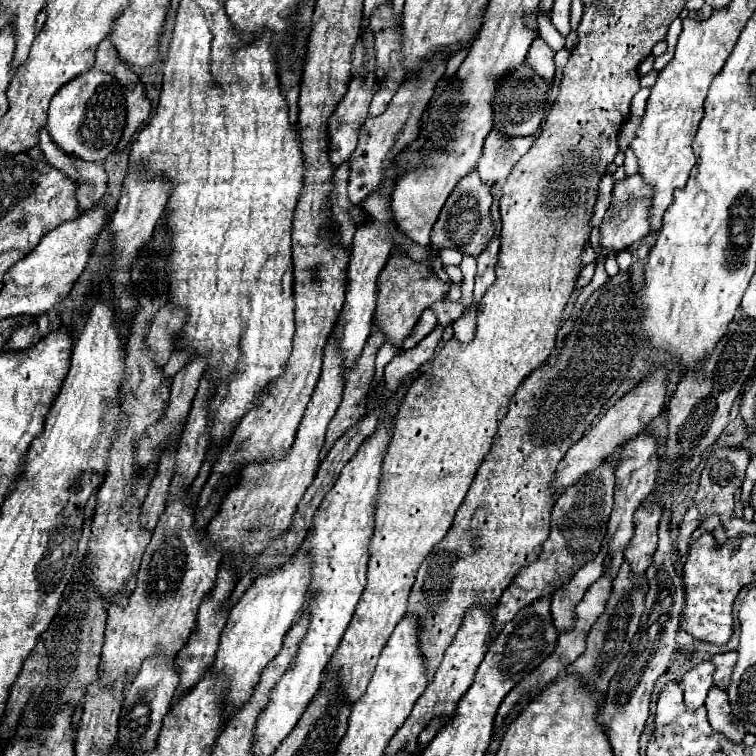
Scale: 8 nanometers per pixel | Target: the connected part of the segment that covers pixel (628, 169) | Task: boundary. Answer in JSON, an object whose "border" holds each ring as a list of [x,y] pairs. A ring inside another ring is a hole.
{"border":[[[628,147],[628,149],[625,151],[624,167],[626,177],[638,172],[638,161],[633,150],[630,147]]]}

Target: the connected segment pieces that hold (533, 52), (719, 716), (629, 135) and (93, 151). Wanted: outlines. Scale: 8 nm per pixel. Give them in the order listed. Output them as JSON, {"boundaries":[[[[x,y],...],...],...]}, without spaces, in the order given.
{"boundaries":[[[[536,38],[528,50],[526,62],[544,78],[552,80],[554,78],[554,52],[550,50],[550,46],[542,40]]],[[[712,686],[706,698],[706,710],[708,710],[708,722],[716,732],[722,732],[726,738],[730,738],[732,742],[742,742],[746,730],[744,730],[744,722],[740,722],[730,708],[730,698],[728,692]]],[[[628,120],[628,122],[624,124],[624,128],[622,128],[622,136],[620,136],[620,148],[622,148],[622,150],[626,150],[628,142],[634,140],[638,126],[640,126],[640,120],[636,120],[636,122],[630,122],[630,120]]],[[[94,68],[76,76],[66,86],[62,86],[54,94],[48,108],[46,128],[52,140],[68,154],[92,162],[100,162],[110,152],[116,150],[124,126],[126,126],[126,100],[122,86],[114,80],[114,76]]]]}

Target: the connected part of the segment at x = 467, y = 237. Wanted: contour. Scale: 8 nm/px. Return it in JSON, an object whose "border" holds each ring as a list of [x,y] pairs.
{"border":[[[476,170],[462,178],[458,186],[452,190],[448,202],[444,204],[434,228],[432,228],[432,246],[436,250],[440,248],[454,248],[462,254],[476,256],[480,250],[484,250],[484,242],[488,242],[488,234],[492,234],[492,224],[488,222],[488,210],[492,206],[492,194],[490,190],[480,182],[480,176]]]}

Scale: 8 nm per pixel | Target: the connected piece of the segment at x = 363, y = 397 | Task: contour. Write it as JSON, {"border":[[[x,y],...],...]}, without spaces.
{"border":[[[372,324],[372,332],[364,344],[362,354],[358,356],[356,364],[346,372],[344,396],[328,426],[326,444],[320,452],[320,460],[324,460],[324,454],[332,448],[332,442],[336,442],[336,438],[340,438],[350,426],[354,426],[360,420],[360,414],[364,414],[368,406],[370,384],[374,380],[374,358],[384,342],[386,342],[384,332],[376,324]]]}

